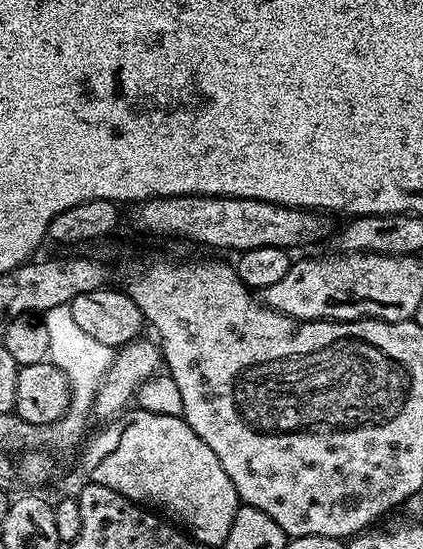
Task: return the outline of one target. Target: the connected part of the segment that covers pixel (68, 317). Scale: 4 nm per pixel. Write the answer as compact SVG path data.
M69 305L52 307L50 311L43 314L43 319L46 323L46 331L49 332L48 358L66 375L71 397L67 411L58 420L50 424L32 425L32 433L48 433L48 429L52 429L52 443L62 443L62 441L77 441L78 443L85 438L84 429L86 421L90 419L93 399L116 353L106 344L98 342L98 339L91 338L86 331L82 330L82 327L78 326L74 315L70 312Z

